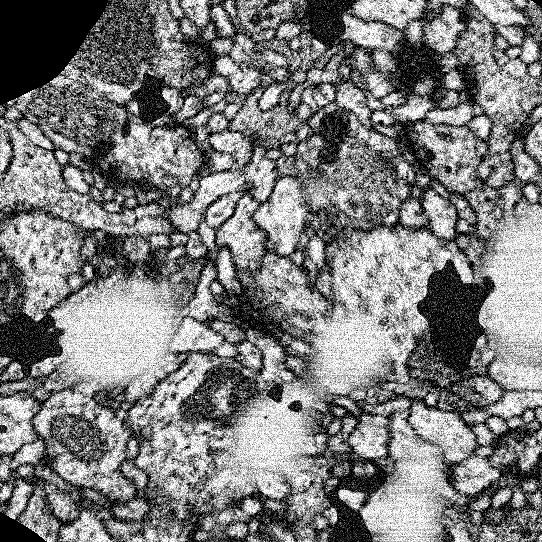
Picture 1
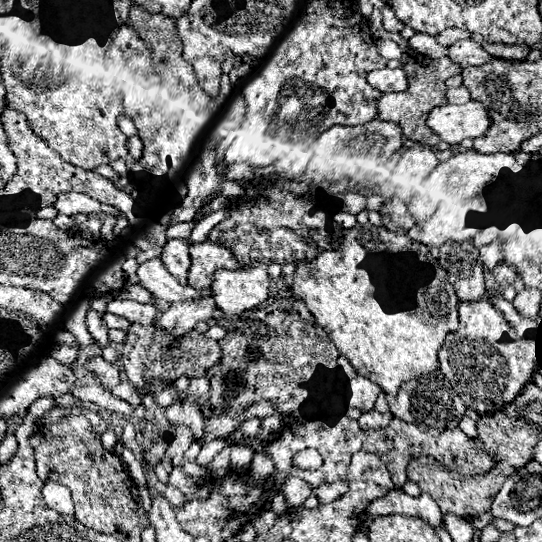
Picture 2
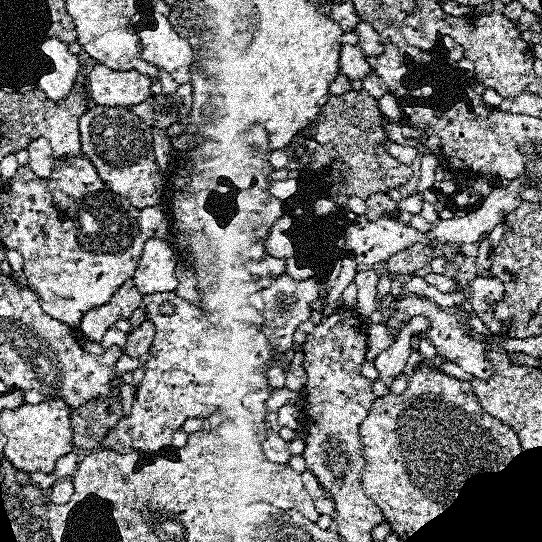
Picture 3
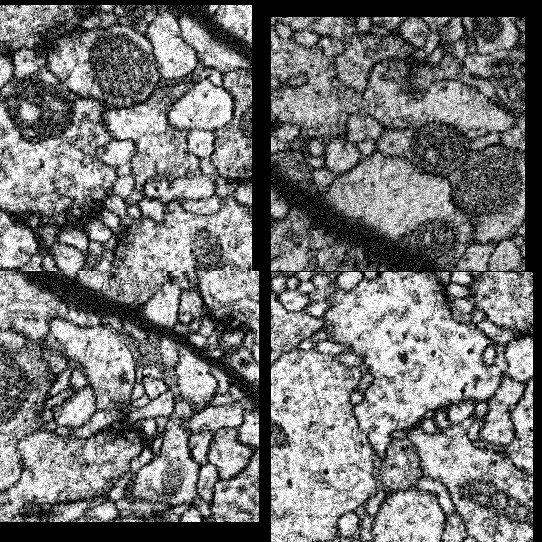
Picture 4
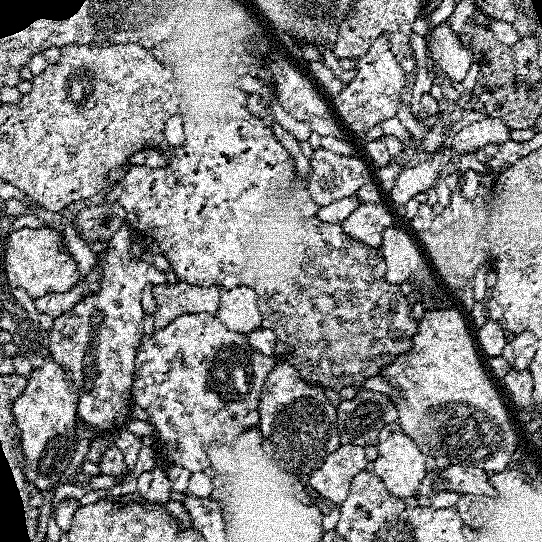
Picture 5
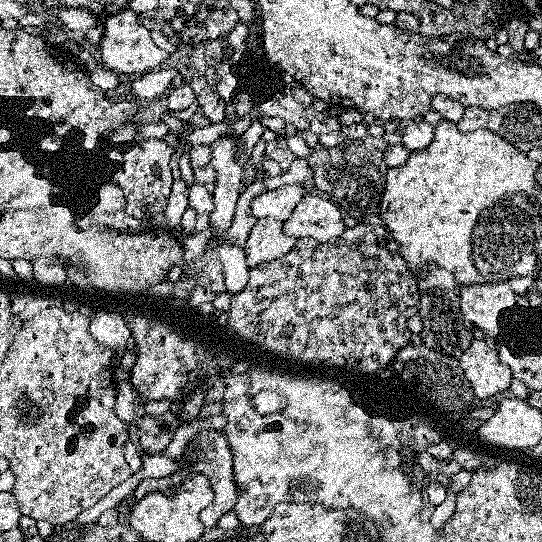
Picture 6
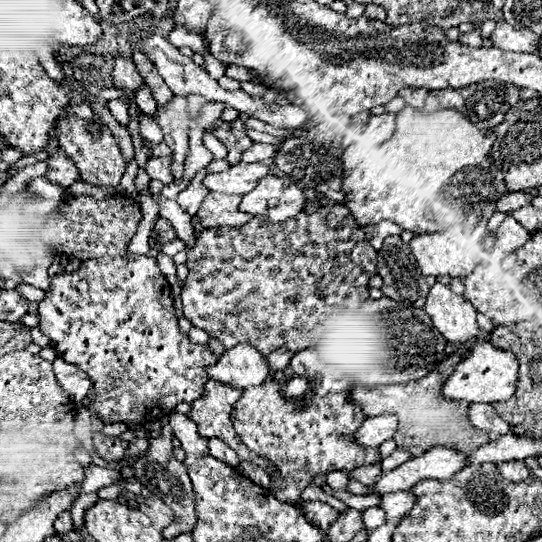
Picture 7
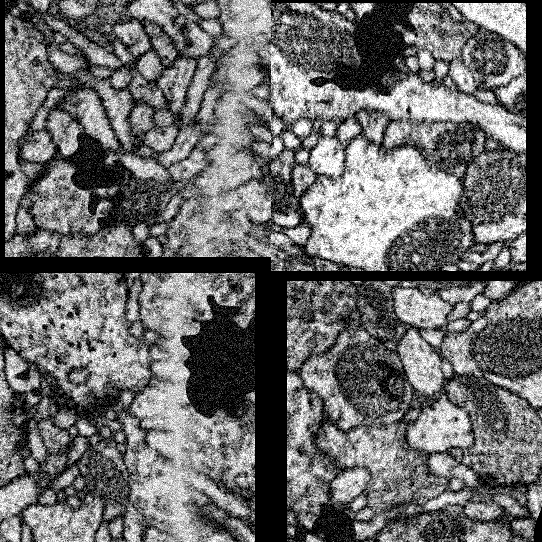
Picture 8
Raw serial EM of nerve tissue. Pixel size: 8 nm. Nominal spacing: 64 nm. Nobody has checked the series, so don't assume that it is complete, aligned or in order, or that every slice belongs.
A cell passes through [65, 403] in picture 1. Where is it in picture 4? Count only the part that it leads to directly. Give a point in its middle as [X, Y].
[500, 507]

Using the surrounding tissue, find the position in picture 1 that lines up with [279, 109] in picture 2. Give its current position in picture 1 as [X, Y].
[206, 384]

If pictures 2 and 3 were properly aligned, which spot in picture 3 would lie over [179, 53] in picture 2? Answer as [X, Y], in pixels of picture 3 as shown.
[99, 393]

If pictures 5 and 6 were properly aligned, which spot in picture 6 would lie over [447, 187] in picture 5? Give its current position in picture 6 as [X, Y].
[261, 117]

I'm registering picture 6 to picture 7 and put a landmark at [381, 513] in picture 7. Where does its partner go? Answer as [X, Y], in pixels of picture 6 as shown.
[441, 490]

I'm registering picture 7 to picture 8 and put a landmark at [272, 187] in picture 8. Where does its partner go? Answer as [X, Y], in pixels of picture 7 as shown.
[315, 157]

